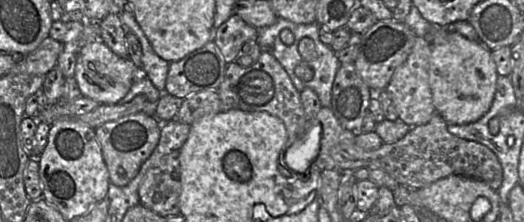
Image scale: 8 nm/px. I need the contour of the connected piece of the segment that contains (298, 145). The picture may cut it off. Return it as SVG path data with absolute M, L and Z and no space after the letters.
M316 118L309 119L296 141L283 152L285 167L294 173L307 173L320 148L322 127Z

